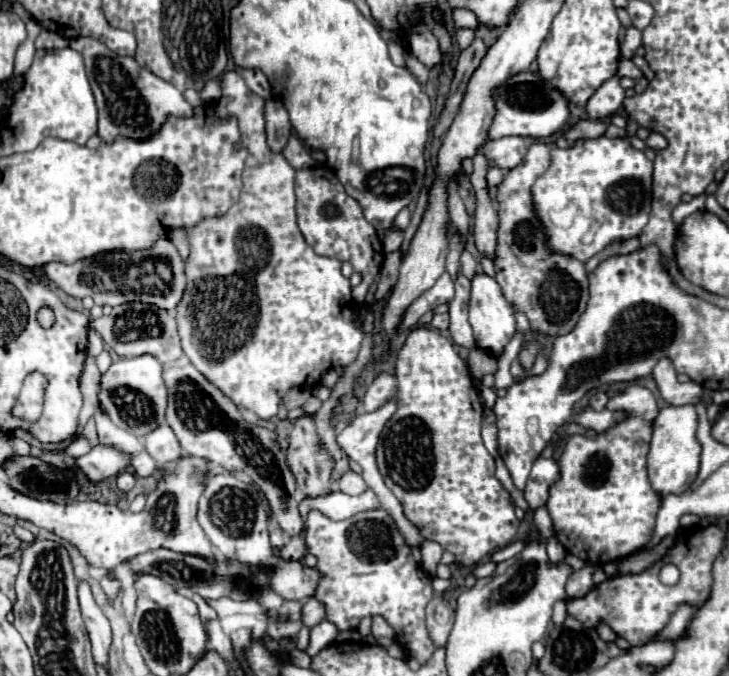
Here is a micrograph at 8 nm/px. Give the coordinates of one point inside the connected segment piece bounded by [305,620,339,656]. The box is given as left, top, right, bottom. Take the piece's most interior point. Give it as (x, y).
(325, 633)

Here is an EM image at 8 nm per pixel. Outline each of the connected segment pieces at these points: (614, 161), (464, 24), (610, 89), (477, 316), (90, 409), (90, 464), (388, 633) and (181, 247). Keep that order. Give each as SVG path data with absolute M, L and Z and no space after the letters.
M601 136L595 140L579 140L575 146L565 150L553 148L551 168L533 184L533 204L545 226L549 248L587 262L607 244L639 236L647 224L651 208L651 176L653 162L647 160L641 150L635 150L625 138Z
M453 10L453 22L457 28L471 28L471 30L479 28L477 16L469 10Z
M619 76L609 78L585 104L591 120L601 120L613 116L623 106L625 90L619 84Z
M475 274L471 278L471 298L469 298L469 324L473 328L473 336L479 348L489 350L493 356L501 356L507 342L513 338L515 332L515 314L511 304L503 298L501 286L495 278L487 274Z
M87 354L87 360L85 360L85 366L83 366L83 372L81 372L81 378L79 378L79 390L83 394L83 410L79 412L79 426L77 426L77 432L75 432L75 438L81 436L87 420L97 412L97 406L99 406L99 400L97 400L97 392L99 392L99 378L101 378L101 372L97 370L97 364L95 364L95 358L91 354Z
M103 444L93 446L85 456L79 456L75 460L75 468L81 470L93 484L117 476L125 472L129 466L131 466L131 454Z
M373 616L373 630L371 630L371 634L375 636L375 640L377 640L377 644L381 648L389 648L395 642L393 628L381 616Z
M173 230L171 242L173 242L175 248L179 250L179 254L181 254L183 258L187 258L187 254L189 254L189 246L187 246L187 230Z

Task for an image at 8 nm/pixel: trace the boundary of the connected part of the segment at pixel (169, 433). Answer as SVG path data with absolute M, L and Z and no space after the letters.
M167 424L159 426L157 430L153 430L153 434L149 434L145 438L145 450L161 464L175 462L175 460L179 460L183 456L179 440L177 440L177 436L173 434L173 430Z

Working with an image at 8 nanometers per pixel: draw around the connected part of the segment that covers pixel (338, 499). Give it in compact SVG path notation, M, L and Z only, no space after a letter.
M367 490L359 496L347 496L343 492L333 492L333 494L327 494L327 496L321 496L321 498L305 498L299 504L301 516L305 518L305 514L311 508L321 510L325 516L329 516L333 520L345 520L345 518L349 518L357 512L379 508L379 500L377 500L373 490Z

